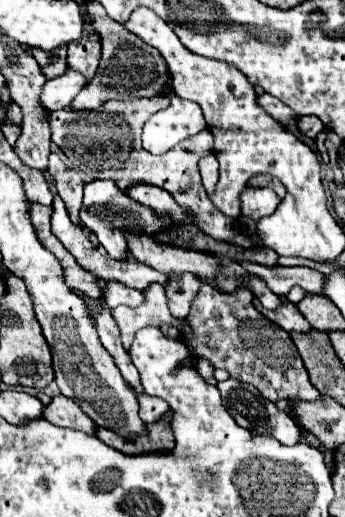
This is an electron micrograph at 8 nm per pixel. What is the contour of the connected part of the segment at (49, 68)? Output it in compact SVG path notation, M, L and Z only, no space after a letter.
M59 46L59 50L31 50L33 58L41 66L47 78L57 78L67 70L67 46Z

